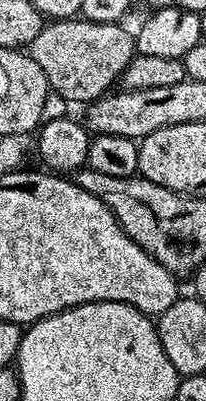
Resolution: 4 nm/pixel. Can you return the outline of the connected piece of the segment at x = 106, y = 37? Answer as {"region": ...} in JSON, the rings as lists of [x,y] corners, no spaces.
{"region":[[[78,17],[51,20],[44,25],[41,32],[37,32],[37,36],[31,41],[29,53],[33,60],[37,60],[41,72],[45,72],[48,87],[54,93],[60,94],[64,102],[90,104],[96,98],[102,98],[114,87],[111,86],[114,82],[116,85],[122,79],[125,68],[137,53],[132,31],[130,29],[127,31],[125,27],[126,25],[113,22],[109,24],[89,22]]]}

